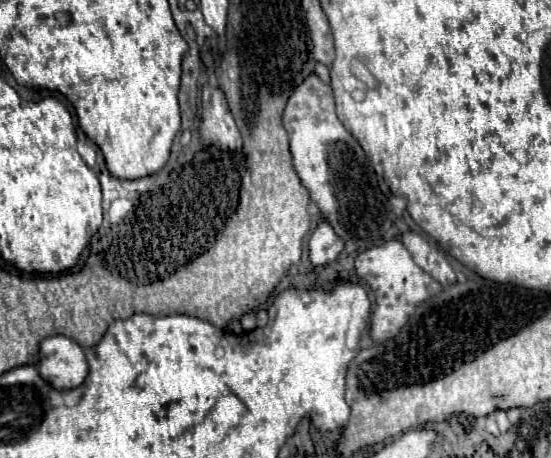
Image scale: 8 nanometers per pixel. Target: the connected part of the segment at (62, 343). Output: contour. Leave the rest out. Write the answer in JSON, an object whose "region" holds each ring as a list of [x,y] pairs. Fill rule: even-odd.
{"region":[[[49,336],[39,346],[39,374],[55,390],[69,390],[87,378],[87,360],[81,346],[67,336]]]}

